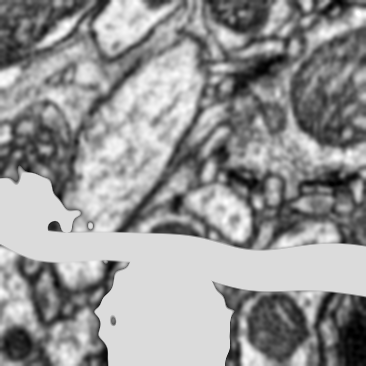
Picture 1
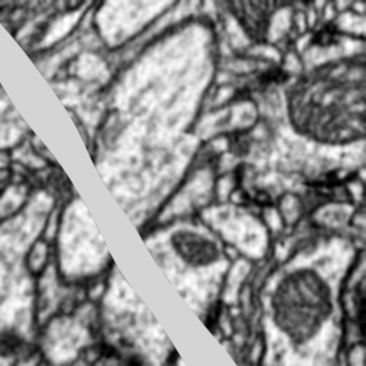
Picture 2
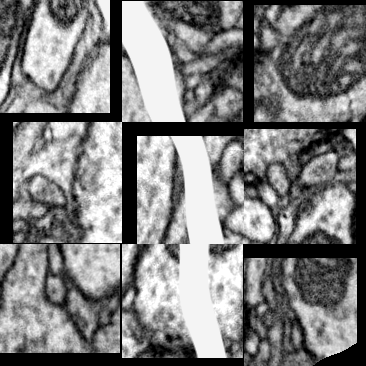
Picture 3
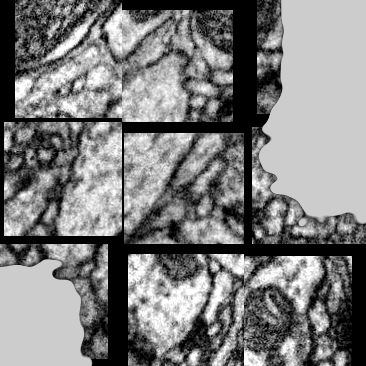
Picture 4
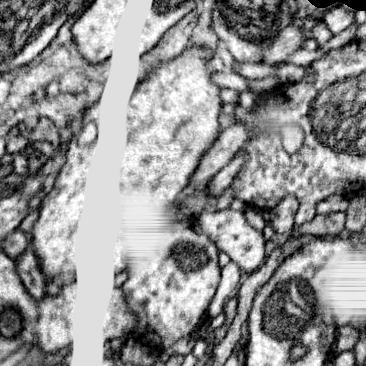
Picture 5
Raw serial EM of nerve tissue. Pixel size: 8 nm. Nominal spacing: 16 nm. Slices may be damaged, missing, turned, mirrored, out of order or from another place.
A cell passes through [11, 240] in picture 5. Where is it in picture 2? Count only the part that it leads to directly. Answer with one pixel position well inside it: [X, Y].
[40, 255]

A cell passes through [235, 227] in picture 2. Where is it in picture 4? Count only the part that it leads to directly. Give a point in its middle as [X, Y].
[214, 239]

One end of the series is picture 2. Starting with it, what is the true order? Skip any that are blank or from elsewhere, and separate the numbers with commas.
2, 3, 1, 4, 5

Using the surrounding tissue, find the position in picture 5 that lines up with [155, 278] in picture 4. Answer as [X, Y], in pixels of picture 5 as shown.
[167, 271]

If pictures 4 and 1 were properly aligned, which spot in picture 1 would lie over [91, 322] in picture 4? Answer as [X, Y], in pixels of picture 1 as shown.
[101, 351]

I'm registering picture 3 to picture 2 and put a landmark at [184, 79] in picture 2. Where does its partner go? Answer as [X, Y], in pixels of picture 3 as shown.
[131, 105]

